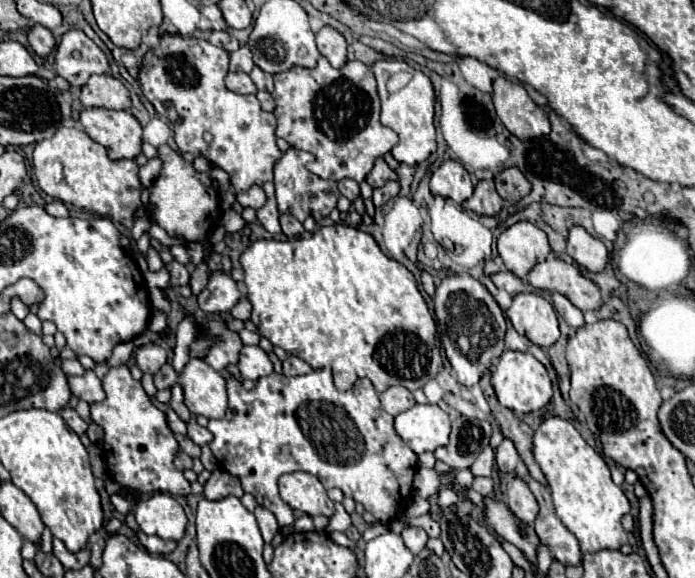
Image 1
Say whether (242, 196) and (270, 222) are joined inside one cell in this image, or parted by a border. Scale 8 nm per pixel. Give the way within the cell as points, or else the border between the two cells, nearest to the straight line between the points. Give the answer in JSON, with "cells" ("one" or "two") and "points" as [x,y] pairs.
{"cells":"two","points":[[256,210],[261,209],[261,207],[266,203],[266,193],[263,189],[263,186]]}

